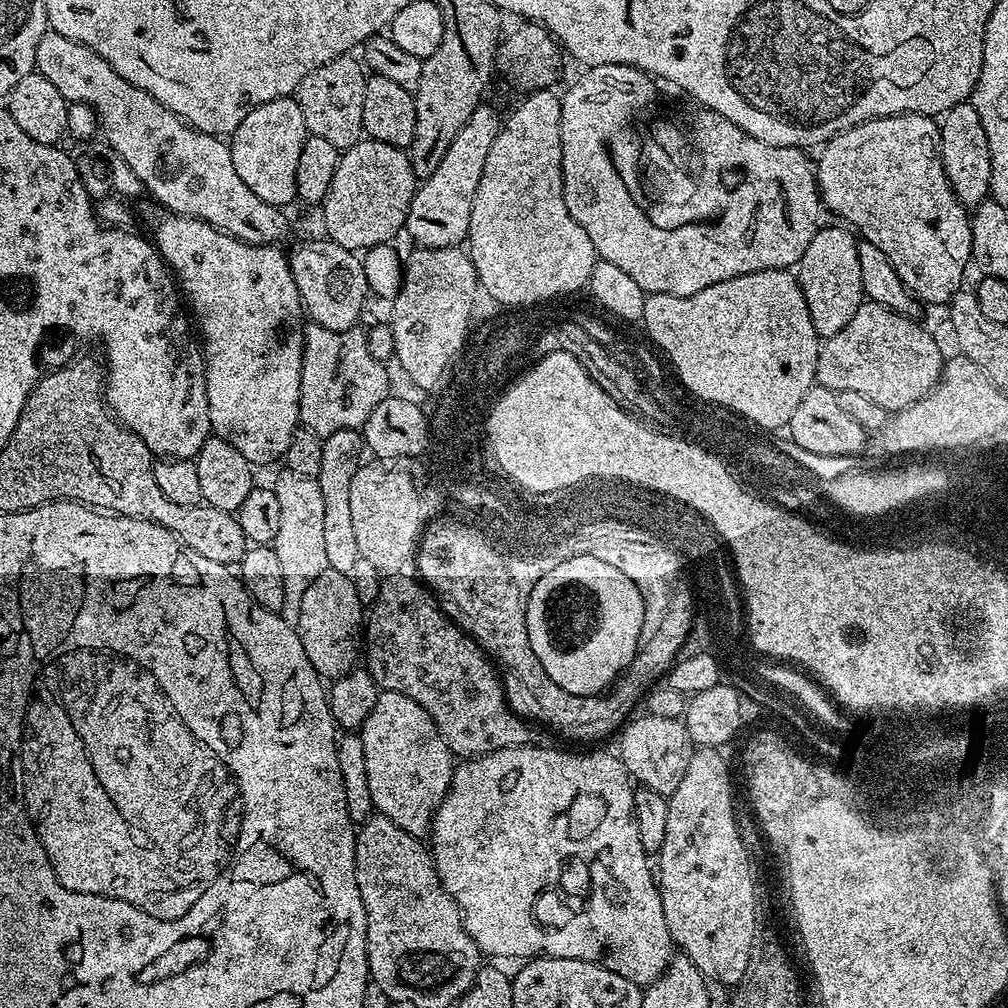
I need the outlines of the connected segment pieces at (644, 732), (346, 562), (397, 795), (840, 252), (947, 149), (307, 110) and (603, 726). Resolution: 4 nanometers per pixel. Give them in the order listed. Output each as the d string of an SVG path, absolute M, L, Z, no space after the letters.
M640 715L629 719L619 733L619 736L621 735L619 758L626 766L629 776L640 788L649 788L654 790L654 794L670 797L674 794L674 790L678 790L682 774L686 774L686 766L692 757L694 745L688 739L683 719Z
M343 428L325 437L321 444L323 446L322 468L316 479L322 491L324 503L323 537L328 567L350 574L354 568L354 562L359 560L354 520L351 515L350 485L362 463L360 452L363 453L364 450L363 435L359 429Z
M381 691L376 697L364 725L358 729L362 750L366 754L366 782L370 782L370 798L373 809L379 815L390 818L411 836L420 838L431 829L436 807L444 801L452 786L454 755L436 729L430 714L410 697L402 693Z
M844 226L824 227L817 227L798 265L800 289L806 298L814 330L820 338L838 334L838 330L842 330L842 326L846 326L846 322L858 314L858 306L866 300L862 286L862 262L858 260L857 237Z
M971 102L956 104L943 113L939 121L940 157L946 170L946 178L952 193L964 206L975 206L989 199L992 191L992 163L990 146L986 142L986 130L982 130L982 118Z
M349 54L339 56L322 66L318 66L302 82L294 93L295 100L302 106L302 118L306 118L309 136L326 138L330 146L341 150L354 146L365 135L364 123L362 122L362 102L366 102L366 68L359 59L355 60L355 55Z
M436 518L423 529L418 551L414 561L415 567L420 567L419 579L434 593L442 609L449 617L468 633L484 650L493 661L500 660L500 664L508 673L502 676L504 694L508 704L520 717L527 718L532 722L541 720L544 724L553 724L568 740L590 740L600 742L600 734L610 730L615 733L629 719L622 714L626 710L635 713L638 702L647 697L649 691L661 683L672 671L676 662L676 655L680 647L686 642L687 635L684 628L658 628L654 638L641 643L636 657L629 662L623 673L616 677L614 683L607 690L595 696L579 696L570 694L542 670L542 662L538 662L538 654L530 646L530 634L526 626L526 610L530 602L530 594L537 580L554 570L554 566L560 564L560 556L568 552L568 548L556 548L556 552L548 552L548 556L536 556L536 560L516 560L516 556L500 556L500 552L492 552L472 528L460 528L452 518Z

